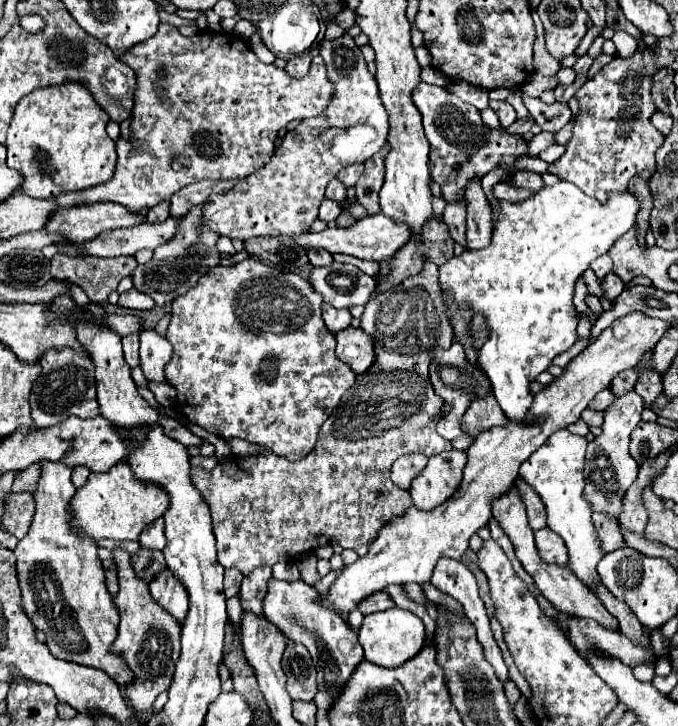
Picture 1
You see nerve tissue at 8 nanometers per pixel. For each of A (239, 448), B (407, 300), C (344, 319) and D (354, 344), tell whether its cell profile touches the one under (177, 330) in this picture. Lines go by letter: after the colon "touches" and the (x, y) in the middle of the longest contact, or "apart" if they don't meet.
A: touches (244, 440)
B: touches (317, 434)
C: touches (323, 320)
D: touches (340, 359)

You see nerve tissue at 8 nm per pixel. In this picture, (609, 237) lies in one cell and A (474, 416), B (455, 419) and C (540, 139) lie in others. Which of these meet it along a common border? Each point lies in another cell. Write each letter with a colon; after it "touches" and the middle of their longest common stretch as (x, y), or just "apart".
A: touches (499, 405)
B: touches (486, 375)
C: apart

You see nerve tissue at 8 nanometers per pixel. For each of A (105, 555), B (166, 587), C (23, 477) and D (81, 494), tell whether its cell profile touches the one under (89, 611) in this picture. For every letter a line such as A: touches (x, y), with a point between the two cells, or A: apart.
A: touches (104, 573)
B: apart
C: touches (38, 477)
D: touches (70, 522)

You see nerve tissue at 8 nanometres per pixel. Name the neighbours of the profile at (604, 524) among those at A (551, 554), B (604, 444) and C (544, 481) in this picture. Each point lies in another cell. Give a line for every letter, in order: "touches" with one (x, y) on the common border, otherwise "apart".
A: apart
B: touches (605, 513)
C: touches (597, 533)

